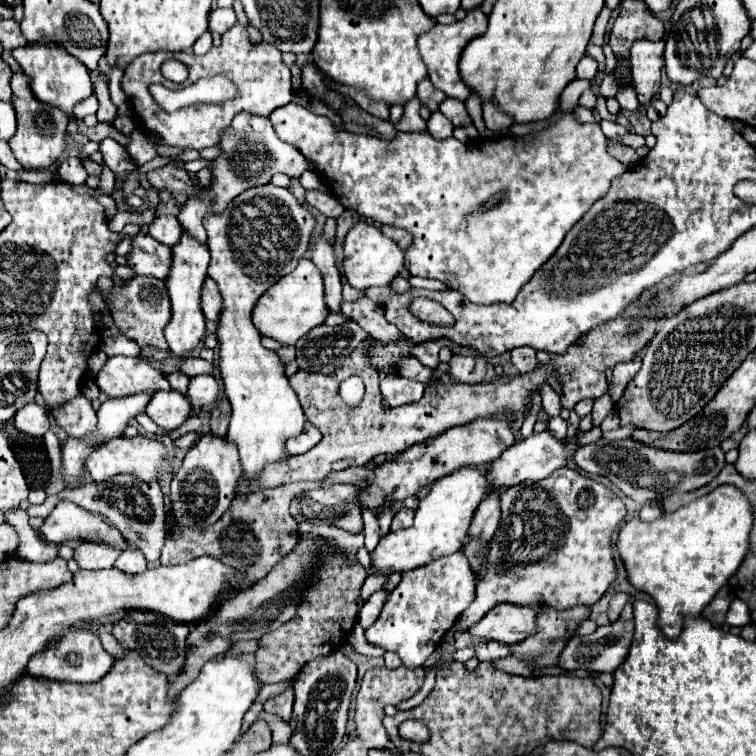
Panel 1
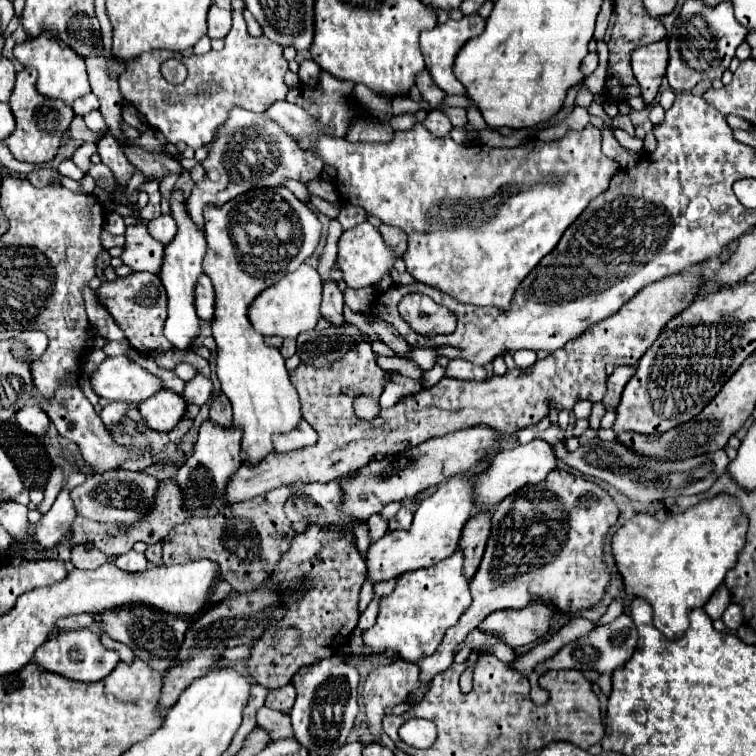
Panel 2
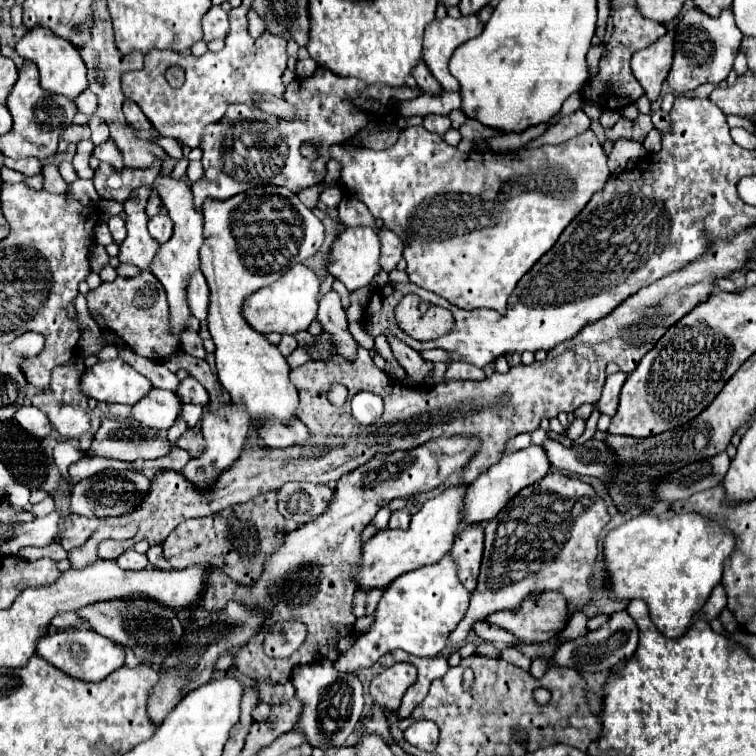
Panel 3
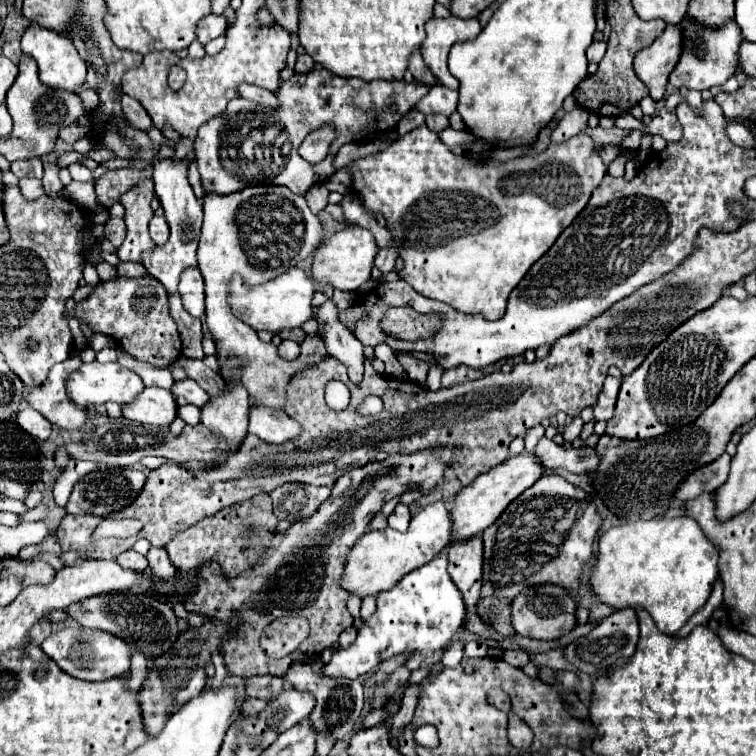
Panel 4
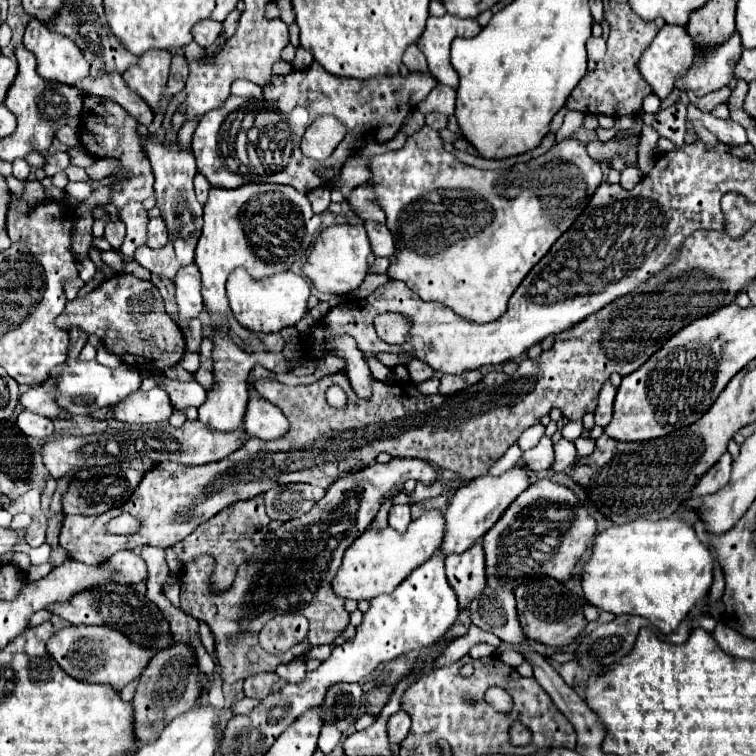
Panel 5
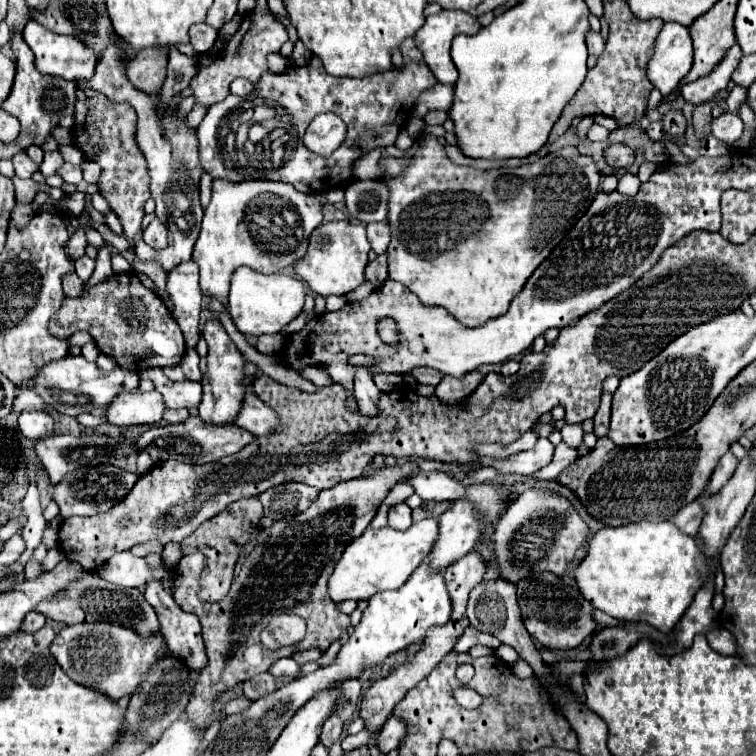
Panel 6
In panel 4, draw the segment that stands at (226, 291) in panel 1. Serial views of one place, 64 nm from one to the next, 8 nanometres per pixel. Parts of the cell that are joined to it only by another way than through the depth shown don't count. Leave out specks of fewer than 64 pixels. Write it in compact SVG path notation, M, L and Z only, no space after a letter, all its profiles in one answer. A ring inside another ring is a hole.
M248 186L248 188L244 188L240 192L232 192L228 196L218 196L216 192L210 192L204 198L204 224L202 224L202 236L200 236L200 246L198 246L198 268L200 268L200 272L204 276L204 284L206 284L204 286L206 324L216 340L218 360L224 364L228 360L226 356L230 354L232 358L238 358L244 362L242 368L234 368L234 370L222 368L222 376L226 382L240 380L240 384L246 386L252 404L264 404L264 406L282 410L284 402L286 402L286 388L288 388L290 378L298 372L304 372L308 368L308 364L304 364L300 360L284 362L278 356L278 350L272 342L262 342L248 324L244 324L240 318L236 318L232 314L232 310L228 306L230 278L234 274L240 274L248 286L264 284L264 282L288 272L300 260L308 258L318 248L322 238L324 238L324 232L322 232L318 216L310 212L304 196L294 194L286 186Z

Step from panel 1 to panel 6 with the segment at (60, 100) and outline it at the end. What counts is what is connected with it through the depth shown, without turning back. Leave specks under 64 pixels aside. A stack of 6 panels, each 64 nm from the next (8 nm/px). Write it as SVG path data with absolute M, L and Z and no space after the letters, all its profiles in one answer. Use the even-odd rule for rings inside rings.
M28 20L22 34L24 34L26 44L34 52L34 64L36 64L38 72L50 74L50 76L62 76L66 80L92 78L94 76L98 56L96 56L96 52L92 52L92 48L84 48L84 44L80 44L80 40L76 40L74 36L56 34L56 32L44 28L42 24L38 24L36 20Z

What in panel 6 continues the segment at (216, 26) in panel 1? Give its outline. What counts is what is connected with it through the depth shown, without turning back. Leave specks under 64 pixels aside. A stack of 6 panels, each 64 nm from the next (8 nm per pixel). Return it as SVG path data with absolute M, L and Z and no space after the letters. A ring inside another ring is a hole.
M204 22L190 28L190 44L192 44L192 48L194 48L196 54L210 52L210 48L216 42L216 38L218 38L218 32L212 26L204 24Z

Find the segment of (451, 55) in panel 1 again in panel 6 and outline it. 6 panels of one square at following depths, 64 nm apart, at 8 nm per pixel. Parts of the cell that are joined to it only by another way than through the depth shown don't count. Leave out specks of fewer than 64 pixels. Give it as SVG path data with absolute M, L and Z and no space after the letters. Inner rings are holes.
M442 10L440 14L434 14L434 16L428 16L424 26L420 28L420 32L416 32L416 48L422 52L424 56L424 62L428 64L428 68L432 70L432 74L436 76L438 82L442 84L456 84L456 78L458 78L458 72L456 72L456 66L450 58L450 44L452 44L452 38L456 34L476 34L480 30L480 24L474 16L468 16L466 12L456 12L456 10Z

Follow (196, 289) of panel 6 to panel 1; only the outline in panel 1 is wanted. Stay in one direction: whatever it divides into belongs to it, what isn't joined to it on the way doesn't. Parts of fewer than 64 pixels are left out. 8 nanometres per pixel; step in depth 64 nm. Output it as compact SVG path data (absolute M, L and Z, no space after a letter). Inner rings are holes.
M208 276L204 280L204 288L202 288L202 296L200 296L200 308L202 308L206 320L218 320L220 310L222 310L222 296L218 292L218 286Z

